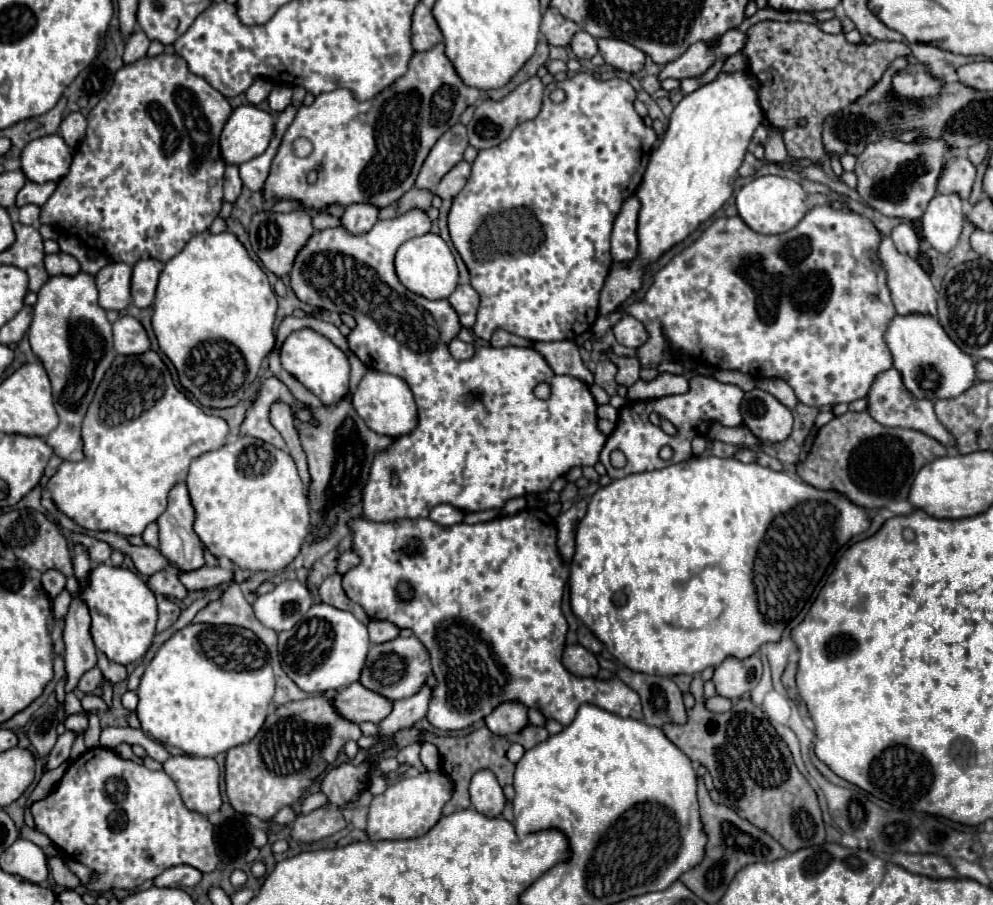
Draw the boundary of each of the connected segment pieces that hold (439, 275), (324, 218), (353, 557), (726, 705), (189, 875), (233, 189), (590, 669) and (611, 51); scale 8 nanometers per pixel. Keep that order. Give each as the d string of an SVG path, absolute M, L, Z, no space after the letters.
M431 232L407 240L397 250L395 270L397 270L397 278L401 280L401 284L407 290L411 290L419 296L425 296L429 300L447 298L455 290L457 280L459 280L457 264L455 264L455 258L453 258L449 246L443 242L443 238L439 234L431 234Z
M319 212L317 216L313 216L313 228L315 228L315 232L321 232L321 230L325 230L325 228L331 228L331 226L335 226L337 222L339 222L337 218L333 218L333 216L325 214L325 212Z
M355 550L343 552L343 554L339 556L339 568L337 568L337 572L339 572L339 574L345 574L347 570L351 570L351 568L357 566L357 560L359 560L359 556L357 556Z
M713 696L705 700L705 708L709 708L711 712L727 712L731 708L731 700L723 698L723 696Z
M181 864L181 866L173 866L173 868L165 870L163 874L159 874L155 878L155 886L159 886L159 888L189 888L189 886L197 886L201 876L203 874L197 868Z
M229 164L225 168L225 196L223 196L223 200L233 204L237 200L237 196L241 194L241 188L243 188L243 182L239 178L239 168L235 164Z
M581 644L567 646L563 652L563 666L575 676L597 676L599 664L595 654L587 652Z
M597 38L597 46L599 46L599 54L613 68L623 70L623 72L631 72L631 74L641 72L643 62L645 62L645 54L639 48L635 48L633 44L627 44L617 38Z

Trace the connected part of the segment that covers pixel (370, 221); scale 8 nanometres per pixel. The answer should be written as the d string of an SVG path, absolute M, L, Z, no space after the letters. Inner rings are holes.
M351 204L345 208L341 216L341 226L349 234L363 234L373 228L377 222L377 208L371 208L371 204Z

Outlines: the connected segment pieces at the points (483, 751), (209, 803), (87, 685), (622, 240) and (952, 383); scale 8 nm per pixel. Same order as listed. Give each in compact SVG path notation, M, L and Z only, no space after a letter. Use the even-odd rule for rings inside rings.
M527 726L523 732L519 734L511 734L511 736L493 736L487 728L481 728L481 730L475 730L473 734L469 736L463 736L463 738L437 738L437 736L431 736L431 734L423 734L423 738L427 742L433 742L437 748L439 748L439 754L441 754L441 770L445 774L451 776L451 780L455 782L455 792L453 792L453 798L445 804L443 808L443 814L453 814L453 812L459 812L459 810L465 810L469 808L469 782L473 778L475 772L479 770L491 770L499 784L501 786L507 786L507 784L513 784L513 772L515 772L515 764L507 758L507 750L511 744L521 744L525 750L531 750L533 746L541 744L543 740L549 738L549 732L545 728L535 728L535 726Z
M171 756L163 770L177 784L187 808L207 816L221 808L219 764L213 758Z
M95 666L95 668L91 668L91 670L87 670L83 676L81 676L81 680L79 680L79 690L81 692L85 692L85 694L91 694L99 684L101 684L101 680L103 680L103 676L101 676L101 670Z
M631 196L623 202L611 232L611 256L615 262L627 262L637 254L637 214L639 202Z
M895 316L885 334L885 340L893 354L893 366L901 372L905 388L919 400L945 400L957 398L967 392L975 382L977 360L965 354L941 328L933 316Z

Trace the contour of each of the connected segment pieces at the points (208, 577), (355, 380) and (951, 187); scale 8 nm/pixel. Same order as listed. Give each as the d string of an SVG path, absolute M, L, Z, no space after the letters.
M201 566L197 570L185 570L185 572L177 571L177 575L182 584L189 592L197 592L197 590L213 590L229 580L233 580L233 572L227 568L207 568Z
M347 352L347 356L349 356L349 362L351 362L348 393L348 396L350 396L355 392L355 384L359 384L359 380L363 378L363 374L365 374L367 366L365 366L365 364L363 364L363 362L353 354L353 352Z
M949 156L937 180L937 192L941 194L955 192L961 198L967 198L973 182L975 182L975 166L965 156Z

